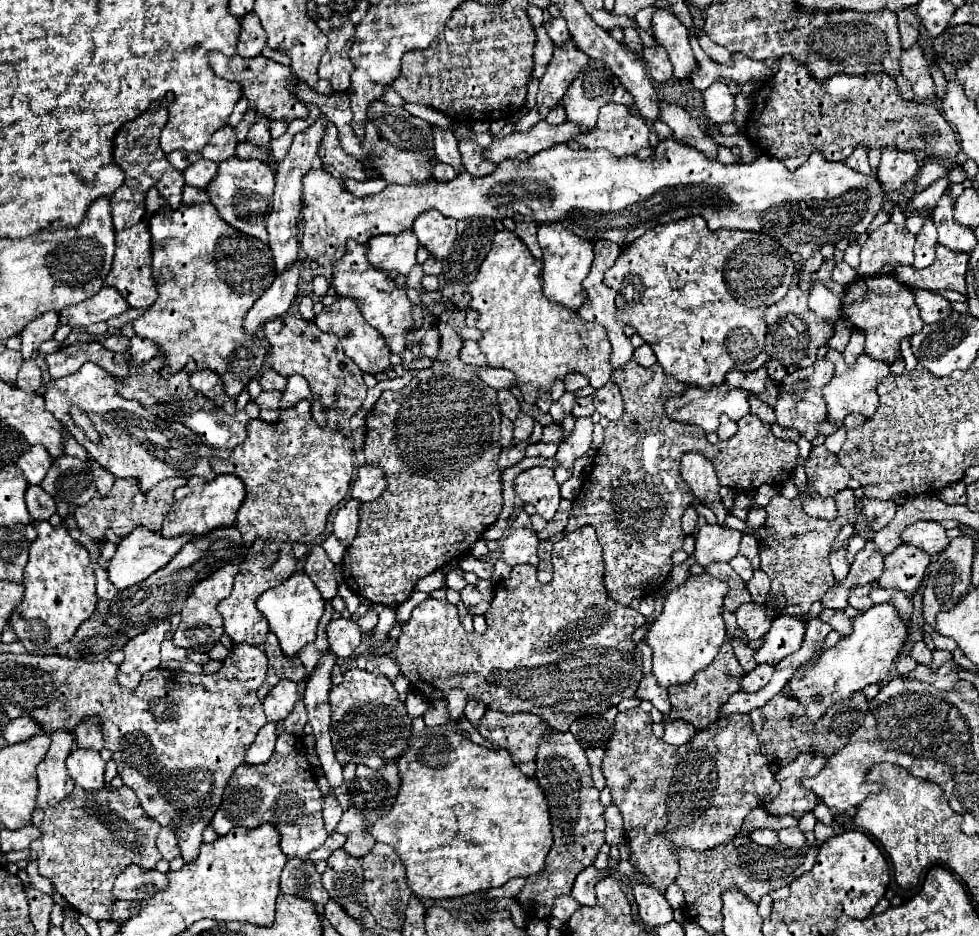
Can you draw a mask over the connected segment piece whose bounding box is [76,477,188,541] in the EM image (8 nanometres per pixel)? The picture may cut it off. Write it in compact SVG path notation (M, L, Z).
M168 477L168 479L162 479L156 487L152 487L148 493L144 493L136 479L116 479L116 483L108 495L94 495L92 501L88 501L82 507L76 507L78 529L94 541L104 541L104 535L108 529L116 531L118 535L128 535L138 525L142 525L150 531L160 531L164 515L168 513L168 509L172 505L174 491L178 487L184 487L186 483L188 483L186 477Z

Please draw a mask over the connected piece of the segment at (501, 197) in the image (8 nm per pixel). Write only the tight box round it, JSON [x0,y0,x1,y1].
[302,139,884,267]

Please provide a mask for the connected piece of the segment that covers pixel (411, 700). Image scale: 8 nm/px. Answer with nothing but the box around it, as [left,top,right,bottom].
[406,691,428,717]

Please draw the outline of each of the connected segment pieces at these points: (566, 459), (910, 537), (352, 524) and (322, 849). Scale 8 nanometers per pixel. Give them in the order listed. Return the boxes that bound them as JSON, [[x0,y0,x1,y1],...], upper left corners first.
[[554,417,592,485],[902,521,950,555],[334,499,362,547],[310,833,346,861]]

